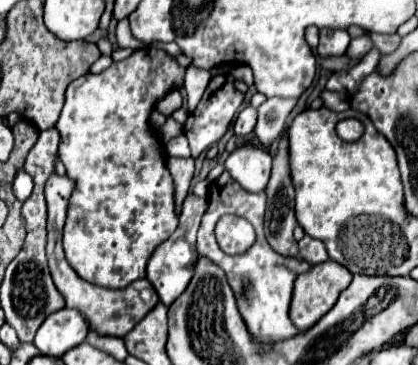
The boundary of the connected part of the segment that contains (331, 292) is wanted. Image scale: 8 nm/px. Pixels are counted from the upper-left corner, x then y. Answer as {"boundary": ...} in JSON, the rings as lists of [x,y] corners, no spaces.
{"boundary":[[[331,259],[325,261],[325,263],[319,263],[319,265],[313,265],[309,271],[301,273],[295,281],[295,291],[293,291],[293,303],[291,303],[291,319],[293,323],[301,329],[301,331],[307,331],[311,329],[317,319],[321,319],[335,303],[337,303],[337,297],[343,289],[347,289],[347,285],[351,283],[353,275],[341,267],[339,263],[333,263]]]}

